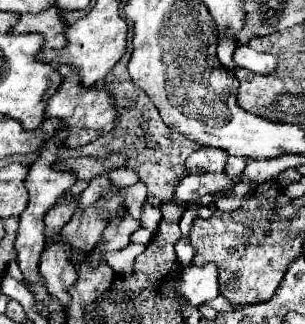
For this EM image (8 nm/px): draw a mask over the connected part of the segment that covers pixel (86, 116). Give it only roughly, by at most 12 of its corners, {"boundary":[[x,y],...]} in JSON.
{"boundary":[[76,69],[50,97],[46,117],[68,129],[66,147],[112,131],[114,99],[106,87],[84,87]]}

